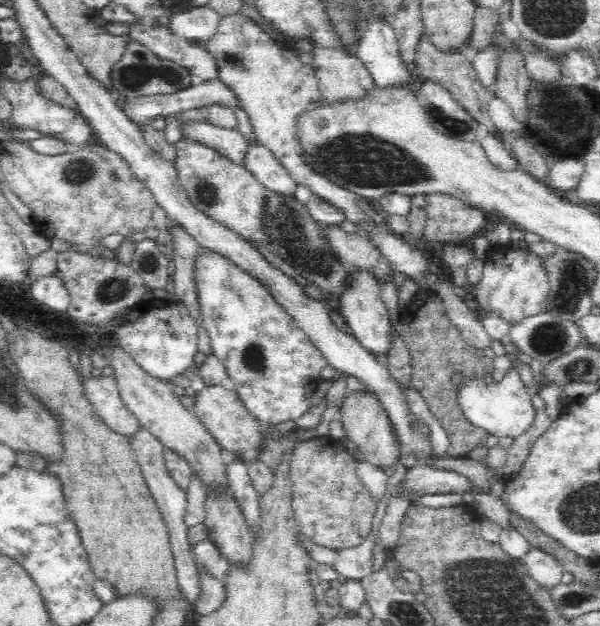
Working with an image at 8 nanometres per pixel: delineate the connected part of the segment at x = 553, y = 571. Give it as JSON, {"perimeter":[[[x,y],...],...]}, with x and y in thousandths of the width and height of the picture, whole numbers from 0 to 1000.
{"perimeter":[[[883,875],[882,883],[870,893],[880,917],[893,931],[908,939],[920,939],[935,931],[937,903],[927,890],[897,875]]]}

